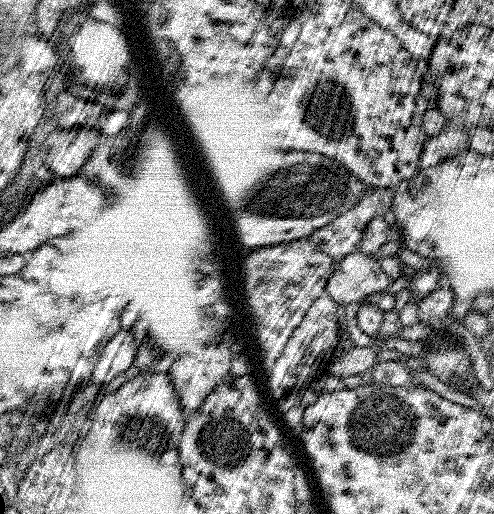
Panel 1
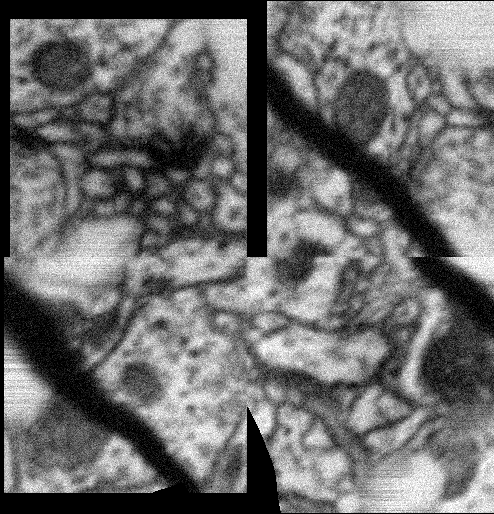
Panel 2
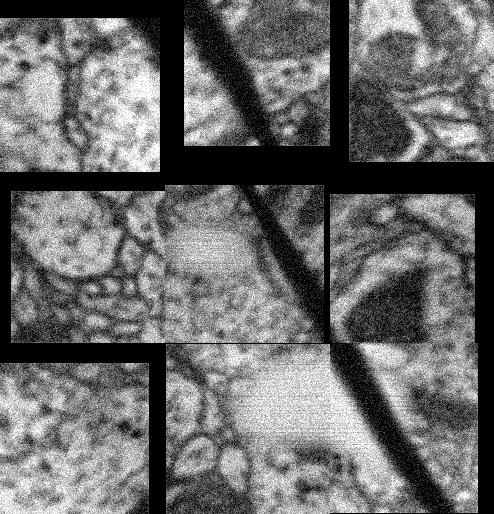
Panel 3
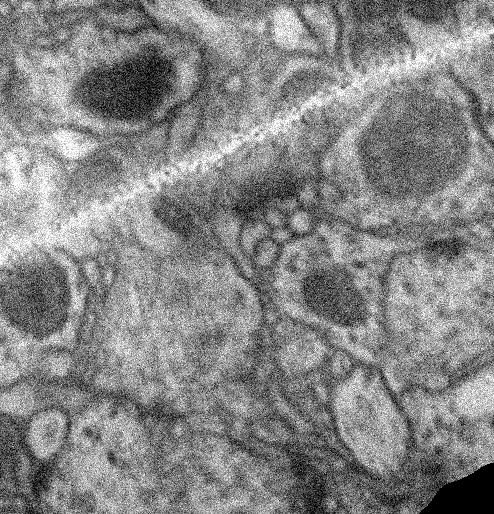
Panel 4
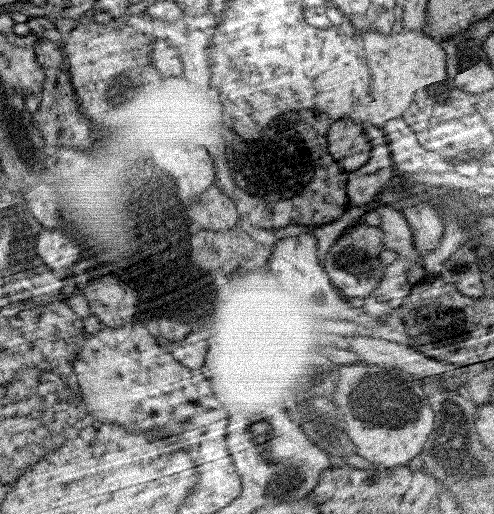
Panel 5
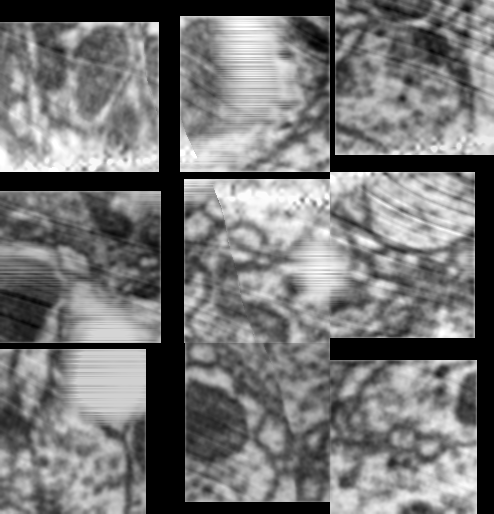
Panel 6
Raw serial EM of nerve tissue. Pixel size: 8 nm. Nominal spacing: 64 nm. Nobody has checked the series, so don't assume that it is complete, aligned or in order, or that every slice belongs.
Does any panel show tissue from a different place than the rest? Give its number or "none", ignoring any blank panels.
5

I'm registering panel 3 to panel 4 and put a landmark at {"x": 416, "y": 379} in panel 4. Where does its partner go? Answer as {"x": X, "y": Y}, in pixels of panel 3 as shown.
{"x": 87, "y": 154}

